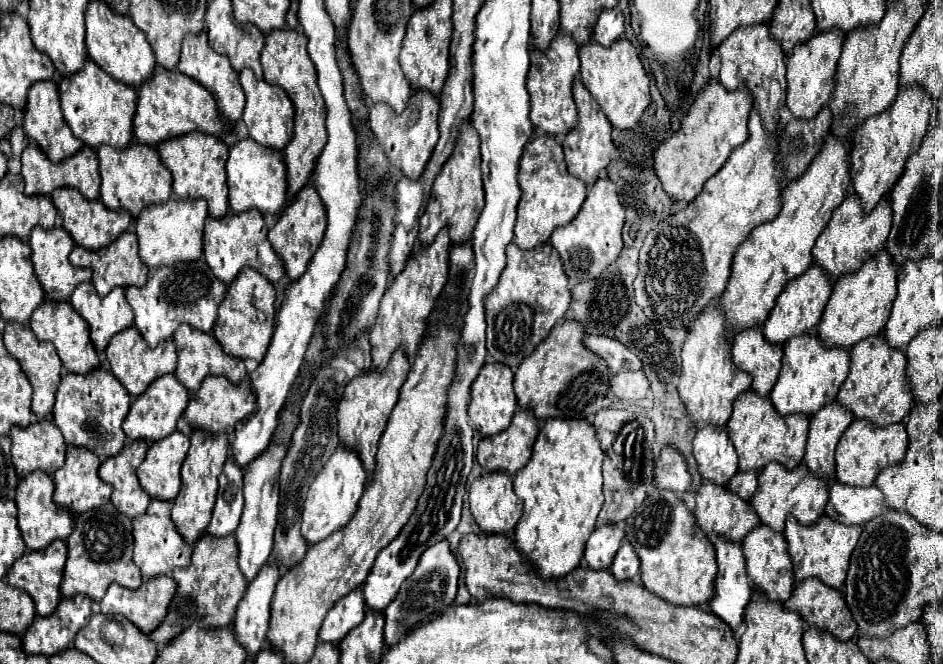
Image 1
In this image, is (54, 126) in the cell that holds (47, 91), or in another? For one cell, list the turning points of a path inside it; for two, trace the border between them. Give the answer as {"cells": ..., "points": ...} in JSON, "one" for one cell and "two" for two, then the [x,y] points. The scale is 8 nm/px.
{"cells":"one","points":[[47,111],[54,122]]}

